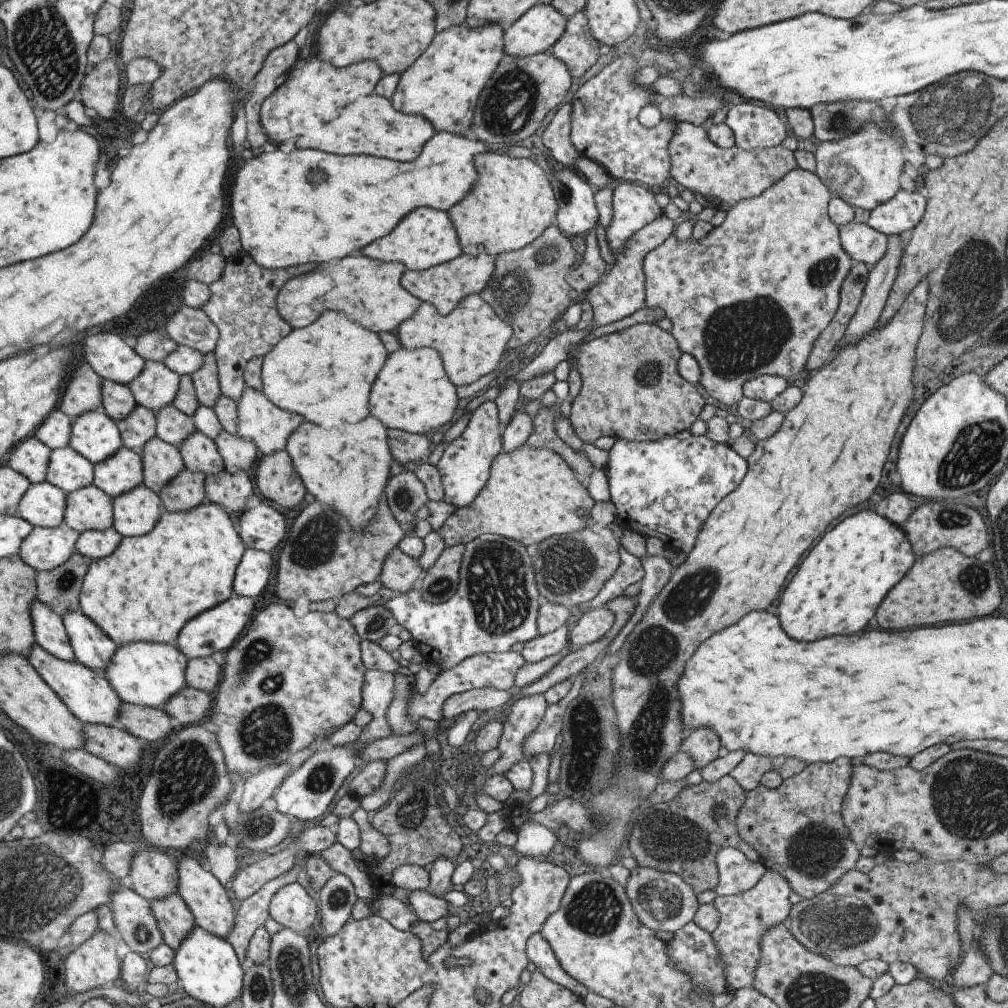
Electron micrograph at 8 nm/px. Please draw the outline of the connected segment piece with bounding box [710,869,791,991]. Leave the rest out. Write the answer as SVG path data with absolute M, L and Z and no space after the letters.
M766 869L753 888L741 894L716 896L712 901L719 916L719 924L710 934L713 944L721 952L721 958L725 958L725 982L729 984L730 990L752 987L753 972L759 962L759 940L765 930L787 921L791 907L789 892L789 884L781 874Z

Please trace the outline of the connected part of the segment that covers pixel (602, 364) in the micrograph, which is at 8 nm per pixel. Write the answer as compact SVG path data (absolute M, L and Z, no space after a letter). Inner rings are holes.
M637 324L629 330L613 332L609 336L609 346L607 335L569 346L565 360L576 367L581 381L579 392L571 397L569 414L577 438L591 444L604 435L631 442L655 441L689 429L699 417L705 401L694 386L675 372L680 356L681 350L670 332L654 324ZM627 356L633 358L631 364L623 362ZM671 364L675 366L671 368ZM635 366L635 380L617 378L617 368L627 368L629 376L629 370Z

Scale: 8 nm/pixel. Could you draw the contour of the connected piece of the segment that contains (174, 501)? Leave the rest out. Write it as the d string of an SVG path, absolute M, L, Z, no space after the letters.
M181 470L157 495L165 512L187 512L203 504L205 499L203 474Z

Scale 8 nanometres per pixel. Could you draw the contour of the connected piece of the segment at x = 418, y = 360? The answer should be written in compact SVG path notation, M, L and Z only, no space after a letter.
M397 348L385 358L383 368L371 386L369 414L387 429L430 435L451 419L458 400L437 350Z

